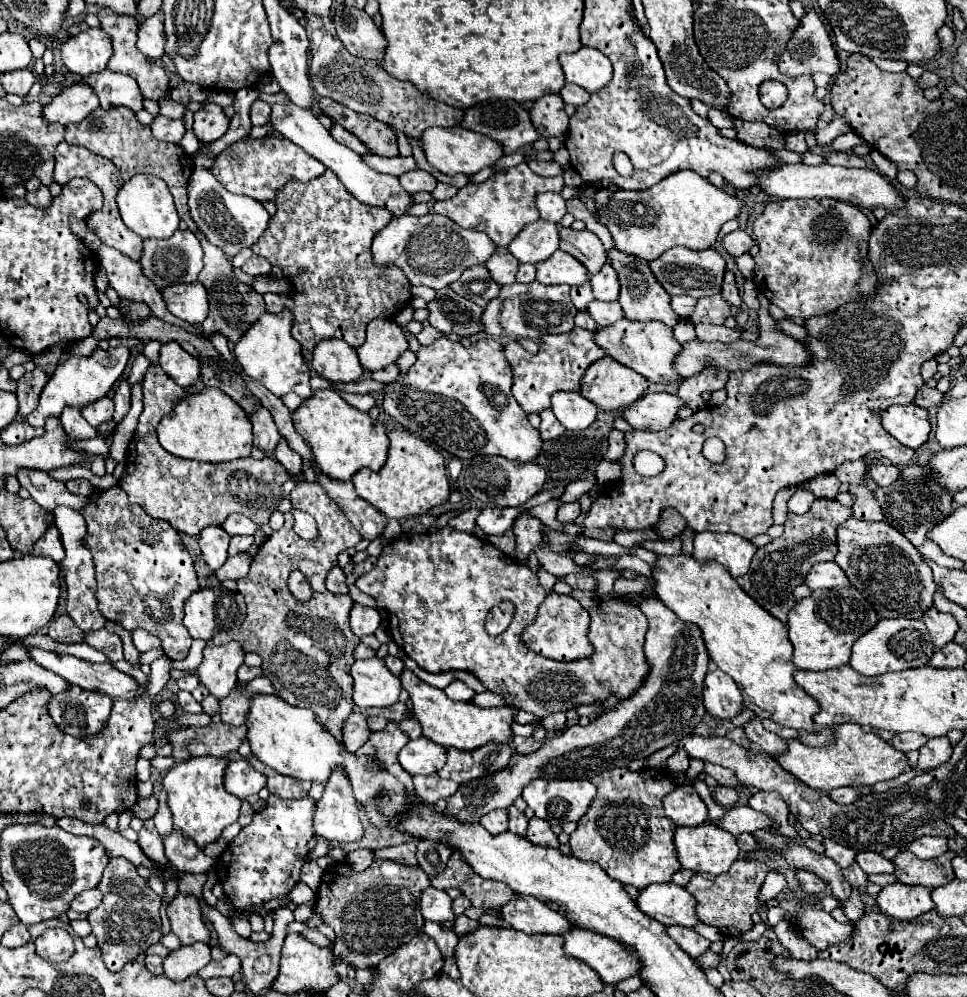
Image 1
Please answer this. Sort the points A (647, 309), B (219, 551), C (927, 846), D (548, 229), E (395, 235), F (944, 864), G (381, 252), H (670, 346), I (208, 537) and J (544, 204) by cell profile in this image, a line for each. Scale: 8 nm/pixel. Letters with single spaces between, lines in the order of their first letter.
A
B I
C
D
E G
F
H
J

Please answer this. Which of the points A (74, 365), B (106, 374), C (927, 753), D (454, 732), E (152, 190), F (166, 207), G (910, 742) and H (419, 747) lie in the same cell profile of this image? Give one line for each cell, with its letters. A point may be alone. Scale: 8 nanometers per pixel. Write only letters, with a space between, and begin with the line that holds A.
A B
C
D
E F
G
H

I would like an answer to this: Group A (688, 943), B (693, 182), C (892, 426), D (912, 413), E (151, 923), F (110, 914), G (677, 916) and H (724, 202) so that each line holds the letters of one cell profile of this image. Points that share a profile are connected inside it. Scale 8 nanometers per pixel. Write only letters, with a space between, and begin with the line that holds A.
A
B H
C D
E F
G

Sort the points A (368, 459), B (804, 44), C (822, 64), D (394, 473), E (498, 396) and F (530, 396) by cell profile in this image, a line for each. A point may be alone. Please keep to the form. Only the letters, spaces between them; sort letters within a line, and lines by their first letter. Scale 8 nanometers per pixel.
A
B C
D
E
F

